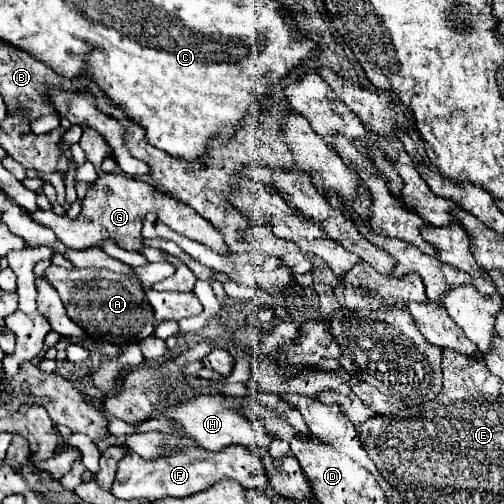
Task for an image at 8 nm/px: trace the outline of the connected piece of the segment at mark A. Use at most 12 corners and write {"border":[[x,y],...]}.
{"border":[[50,264],[68,316],[102,342],[154,336],[144,290],[110,270]]}

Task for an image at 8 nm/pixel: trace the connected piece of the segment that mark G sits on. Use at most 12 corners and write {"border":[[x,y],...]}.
{"border":[[100,174],[78,220],[30,212],[72,250],[114,238],[136,252],[148,212],[228,252],[194,208],[124,174]]}

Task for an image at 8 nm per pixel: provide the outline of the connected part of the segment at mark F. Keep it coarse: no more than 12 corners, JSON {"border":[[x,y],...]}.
{"border":[[126,446],[112,494],[184,498],[220,478],[266,492],[262,462],[244,446],[190,446],[144,460]]}

